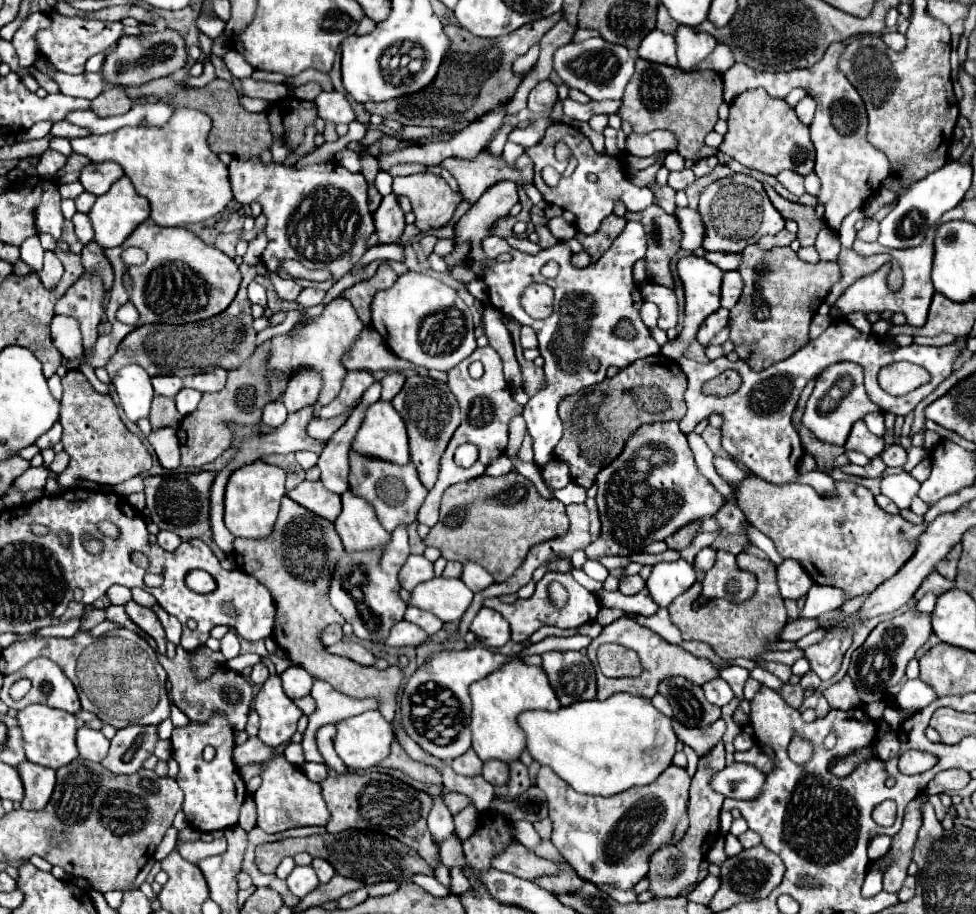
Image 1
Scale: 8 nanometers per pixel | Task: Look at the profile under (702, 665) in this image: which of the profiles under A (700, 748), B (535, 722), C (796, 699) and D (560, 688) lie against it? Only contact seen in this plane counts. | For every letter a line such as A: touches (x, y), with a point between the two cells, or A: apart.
A: apart
B: touches (627, 693)
C: apart
D: touches (595, 674)

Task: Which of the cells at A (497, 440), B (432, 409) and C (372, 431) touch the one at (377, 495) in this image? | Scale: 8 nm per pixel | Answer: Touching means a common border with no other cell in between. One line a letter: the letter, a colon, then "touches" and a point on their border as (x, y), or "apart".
A: touches (421, 505)
B: touches (419, 476)
C: touches (379, 457)

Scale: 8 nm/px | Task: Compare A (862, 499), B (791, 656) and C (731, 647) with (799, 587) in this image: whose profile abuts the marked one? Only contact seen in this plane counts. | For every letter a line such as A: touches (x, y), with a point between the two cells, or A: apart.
A: touches (803, 567)
B: apart
C: touches (777, 583)

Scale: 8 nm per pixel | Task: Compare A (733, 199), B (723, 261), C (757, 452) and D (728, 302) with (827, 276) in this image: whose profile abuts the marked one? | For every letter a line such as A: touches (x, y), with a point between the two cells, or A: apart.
A: touches (748, 245)
B: touches (741, 261)
C: touches (772, 363)
D: touches (742, 289)

